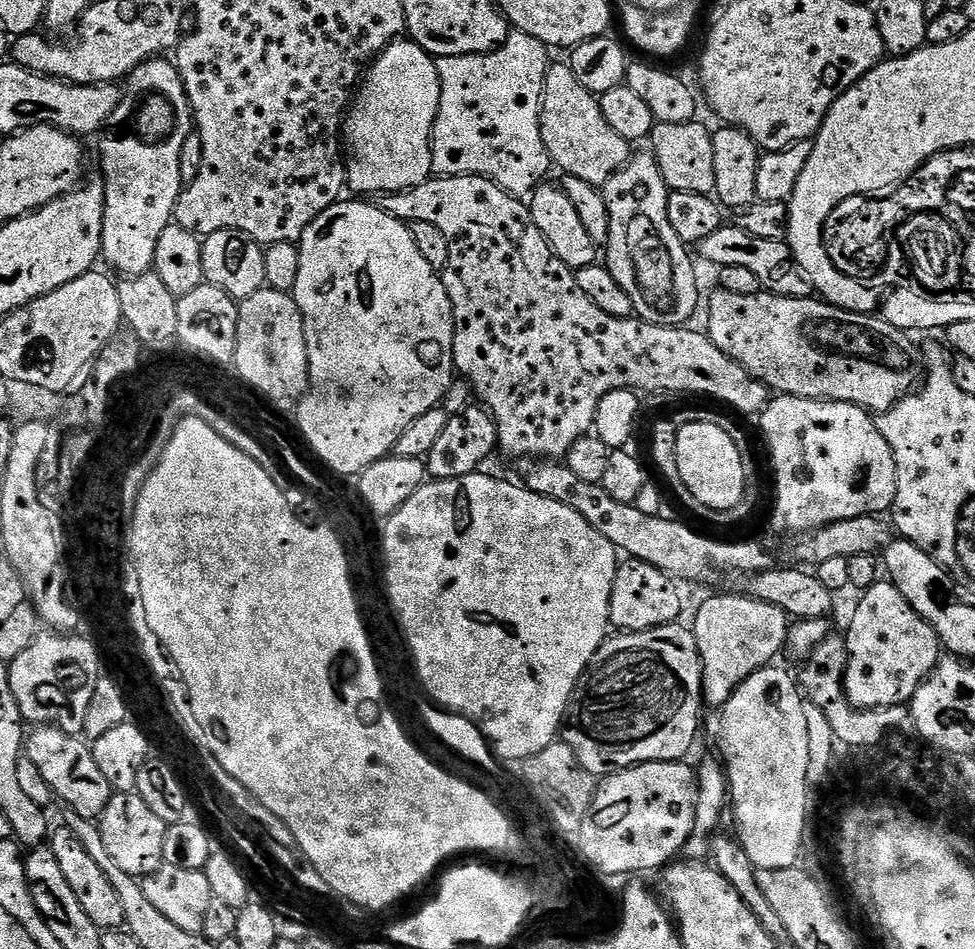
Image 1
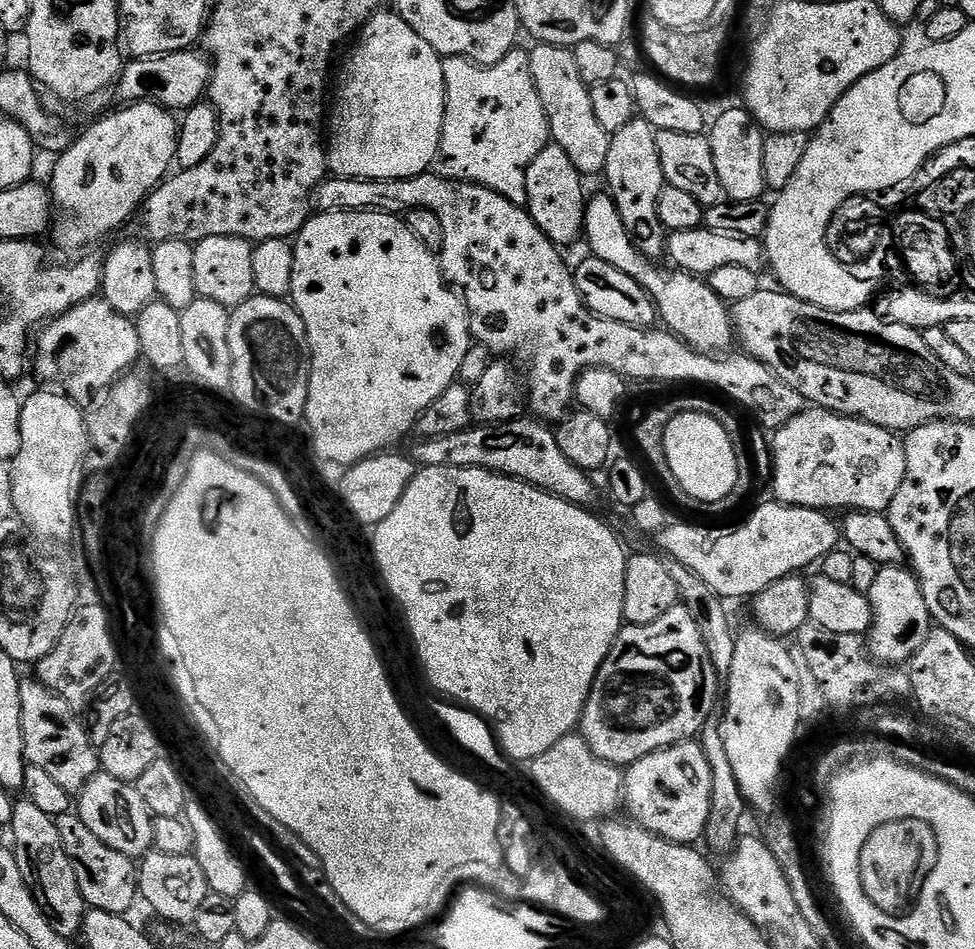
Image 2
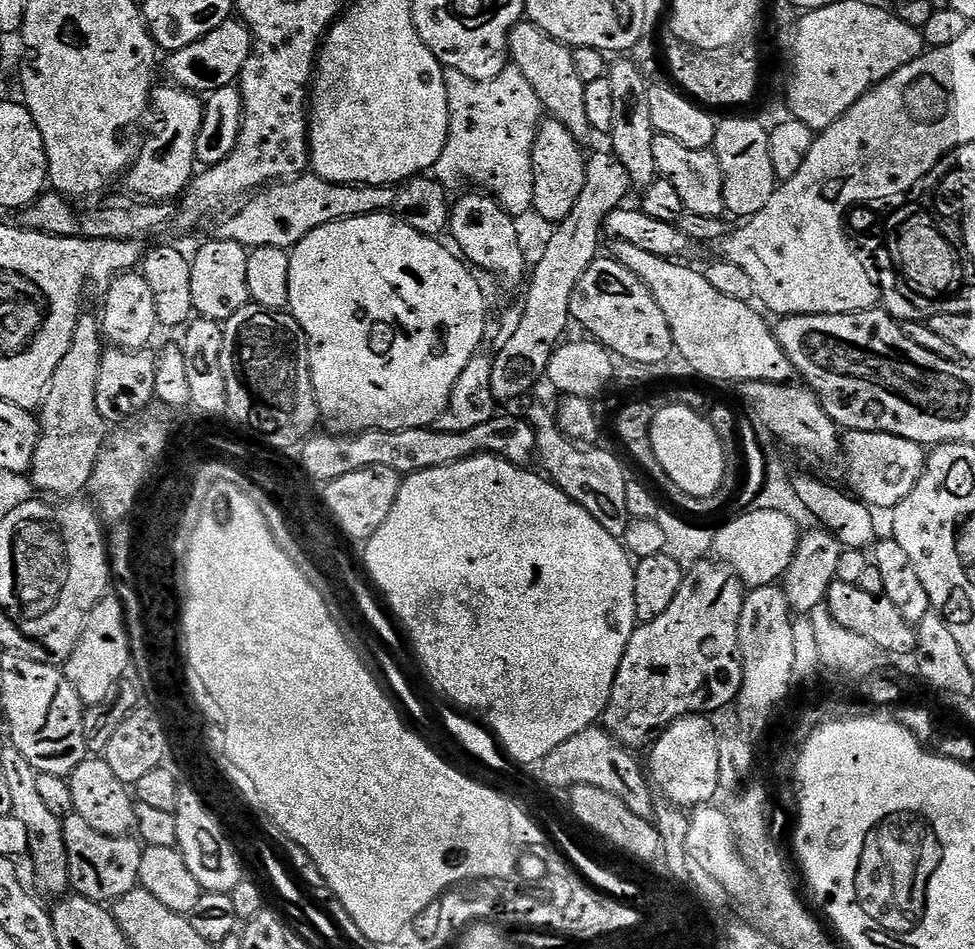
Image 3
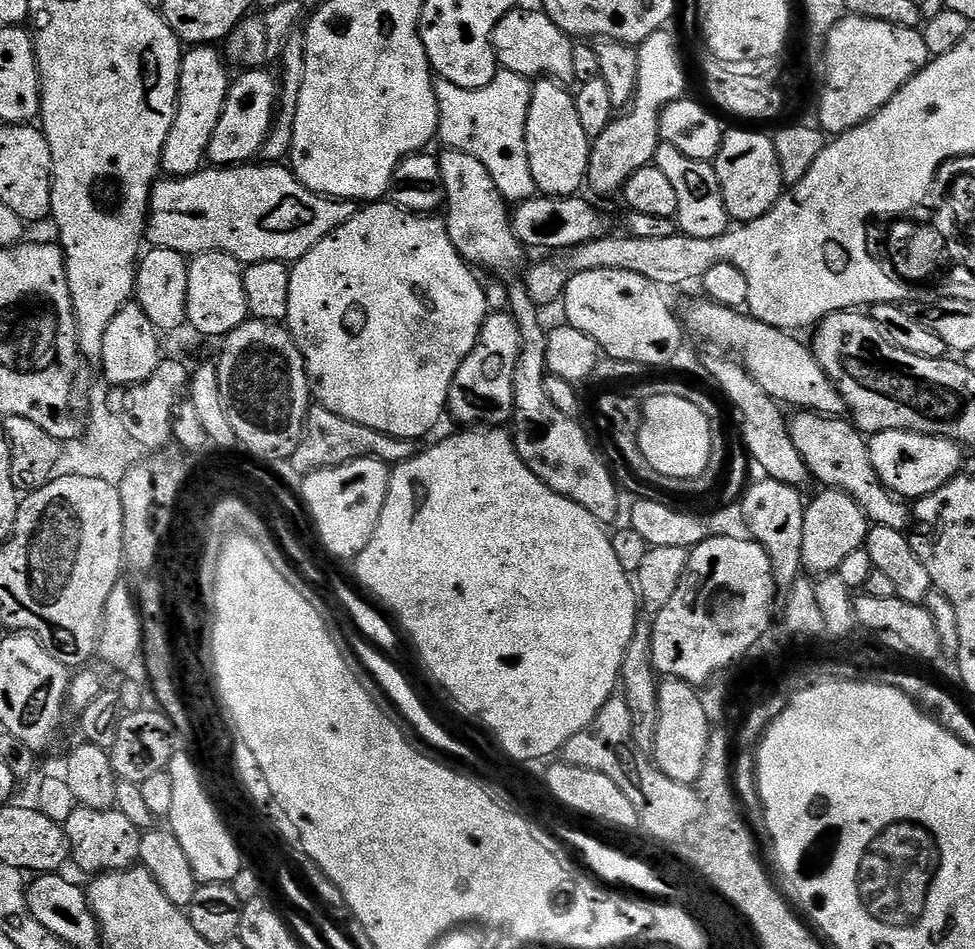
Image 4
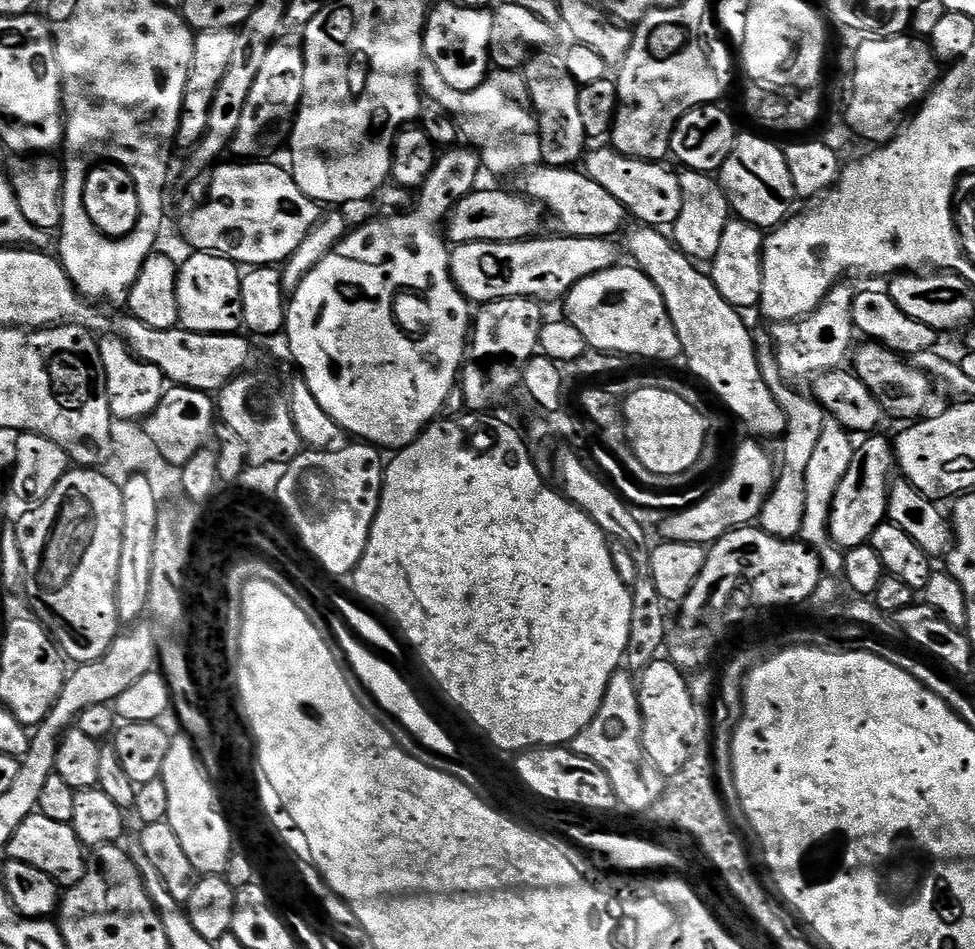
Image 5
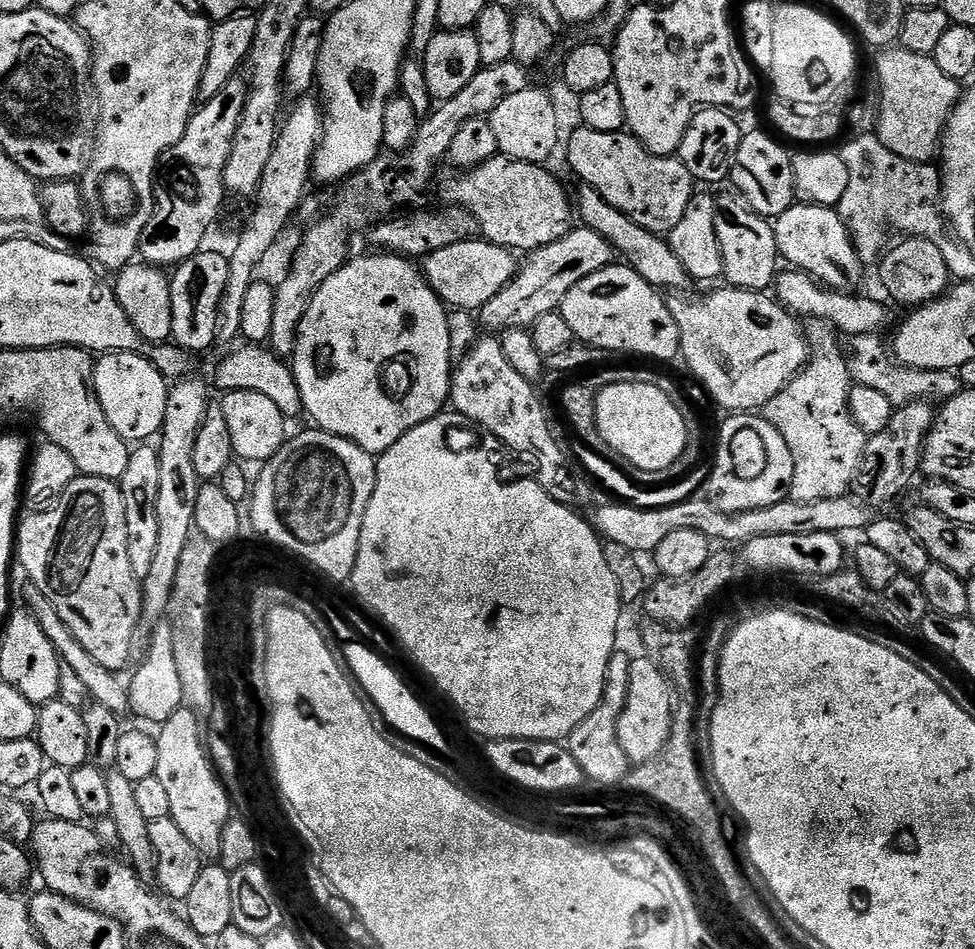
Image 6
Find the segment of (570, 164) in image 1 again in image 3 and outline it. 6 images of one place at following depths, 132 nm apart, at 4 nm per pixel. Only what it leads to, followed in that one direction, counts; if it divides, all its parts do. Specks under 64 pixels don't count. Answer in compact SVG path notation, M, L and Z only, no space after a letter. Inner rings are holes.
M521 22L514 25L508 35L508 55L522 78L534 86L534 94L538 94L541 109L551 119L562 122L562 126L566 126L566 130L570 130L576 140L583 141L584 135L592 132L592 127L586 119L585 84L574 71L572 49L550 38L550 34L543 32L537 24Z

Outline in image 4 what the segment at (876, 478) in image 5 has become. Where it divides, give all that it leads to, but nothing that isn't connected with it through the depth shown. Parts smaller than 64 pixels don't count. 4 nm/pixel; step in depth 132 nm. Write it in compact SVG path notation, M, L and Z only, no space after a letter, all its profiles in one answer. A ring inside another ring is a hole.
M836 488L820 490L813 500L807 501L804 509L802 522L804 568L812 574L839 573L846 554L854 554L854 550L865 547L869 527L869 518L862 510L862 506L858 506L854 497L845 492L839 492Z

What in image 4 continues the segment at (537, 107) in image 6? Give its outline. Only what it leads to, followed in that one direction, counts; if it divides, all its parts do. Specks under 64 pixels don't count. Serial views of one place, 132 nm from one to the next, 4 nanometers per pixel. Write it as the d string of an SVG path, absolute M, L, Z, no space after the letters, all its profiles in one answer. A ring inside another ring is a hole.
M497 71L494 79L481 88L459 88L454 82L437 79L436 101L440 111L440 131L438 140L444 148L453 148L470 154L490 170L494 186L502 193L505 200L513 205L520 204L537 195L534 174L530 174L530 162L526 154L526 118L530 110L532 84L529 77L520 76L517 72Z

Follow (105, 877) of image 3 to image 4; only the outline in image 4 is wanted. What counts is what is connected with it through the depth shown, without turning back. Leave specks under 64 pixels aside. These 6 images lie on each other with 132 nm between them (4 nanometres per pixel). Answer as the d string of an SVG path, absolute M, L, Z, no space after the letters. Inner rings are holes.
M77 806L62 827L68 835L71 863L76 863L84 872L117 872L133 867L140 859L141 829L136 828L134 822L129 822L114 806L106 810Z

